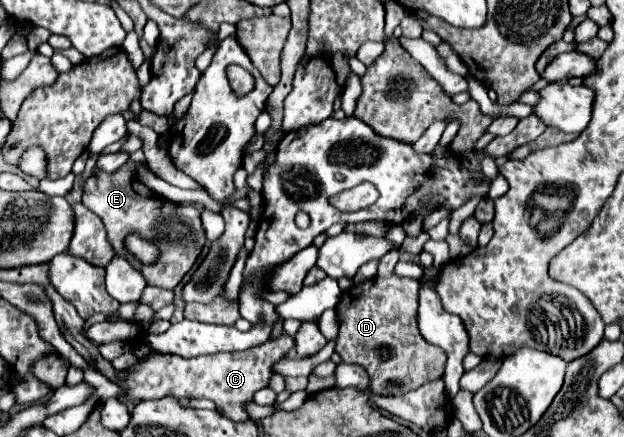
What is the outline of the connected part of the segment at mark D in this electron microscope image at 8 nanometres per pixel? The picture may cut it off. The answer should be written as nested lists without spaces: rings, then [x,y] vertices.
[[[384,255],[376,277],[344,291],[336,307],[340,319],[338,355],[344,363],[362,365],[368,371],[376,395],[402,395],[444,373],[442,349],[428,345],[416,329],[420,283],[394,275],[396,263],[398,255]]]

